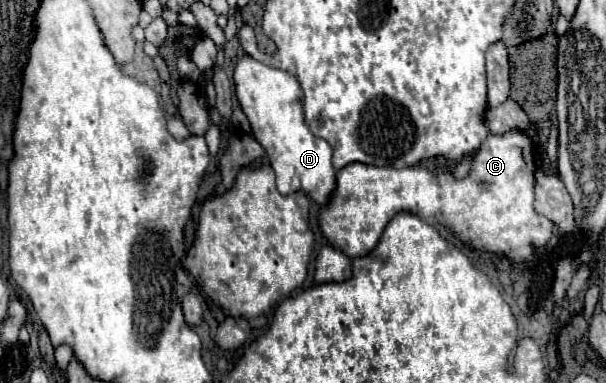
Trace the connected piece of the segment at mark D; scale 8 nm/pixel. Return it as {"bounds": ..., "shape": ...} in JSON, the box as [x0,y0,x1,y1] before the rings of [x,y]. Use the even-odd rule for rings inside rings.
{"bounds":[234,57,336,207],"shape":[[[252,57],[238,61],[234,69],[236,97],[246,113],[254,139],[264,147],[272,169],[276,171],[276,185],[282,195],[304,191],[314,203],[326,207],[336,189],[336,171],[332,167],[332,149],[326,141],[314,137],[306,129],[302,115],[302,91],[294,77],[284,75],[282,69],[268,67]]]}

